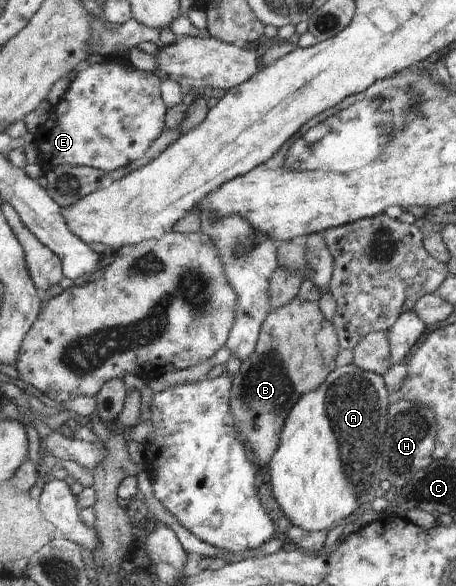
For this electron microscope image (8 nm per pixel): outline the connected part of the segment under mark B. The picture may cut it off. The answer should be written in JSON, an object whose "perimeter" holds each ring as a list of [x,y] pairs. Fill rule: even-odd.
{"perimeter":[[[293,297],[289,303],[270,311],[260,328],[259,341],[256,343],[253,354],[241,361],[239,371],[233,376],[230,399],[233,420],[241,429],[242,438],[256,452],[257,463],[261,463],[261,466],[267,465],[277,450],[279,431],[293,403],[303,393],[313,391],[315,387],[321,385],[325,375],[338,367],[335,365],[335,355],[339,351],[335,331],[321,316],[321,311],[315,302],[310,303]]]}

